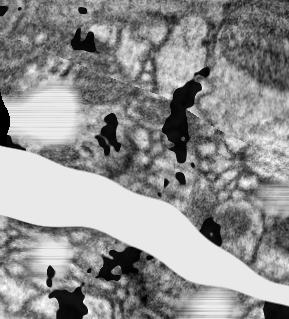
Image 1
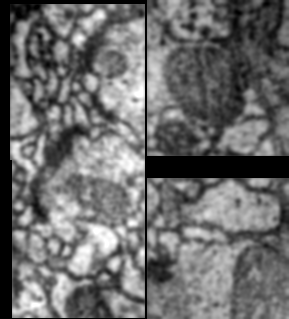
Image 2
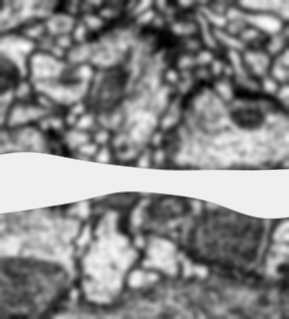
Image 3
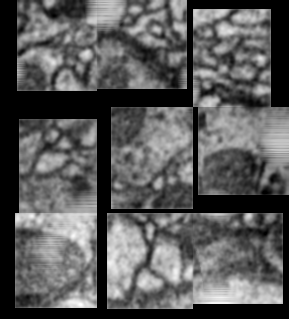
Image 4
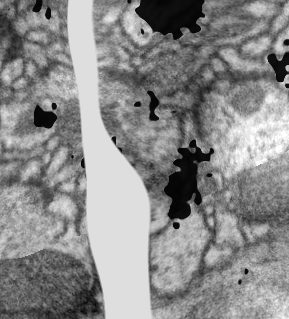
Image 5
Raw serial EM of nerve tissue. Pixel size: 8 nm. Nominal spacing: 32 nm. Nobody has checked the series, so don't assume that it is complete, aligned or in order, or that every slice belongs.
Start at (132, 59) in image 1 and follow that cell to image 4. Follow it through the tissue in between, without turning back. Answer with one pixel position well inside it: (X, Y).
(168, 261)

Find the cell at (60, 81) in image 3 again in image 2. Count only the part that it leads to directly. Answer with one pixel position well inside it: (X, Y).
(88, 257)

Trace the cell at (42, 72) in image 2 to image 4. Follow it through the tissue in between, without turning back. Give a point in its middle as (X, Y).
(222, 49)

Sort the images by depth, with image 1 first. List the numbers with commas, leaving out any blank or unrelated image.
1, 5, 3, 2, 4

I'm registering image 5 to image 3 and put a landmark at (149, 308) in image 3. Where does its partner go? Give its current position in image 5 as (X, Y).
(232, 280)

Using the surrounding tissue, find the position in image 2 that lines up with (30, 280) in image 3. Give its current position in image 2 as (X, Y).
(257, 283)

